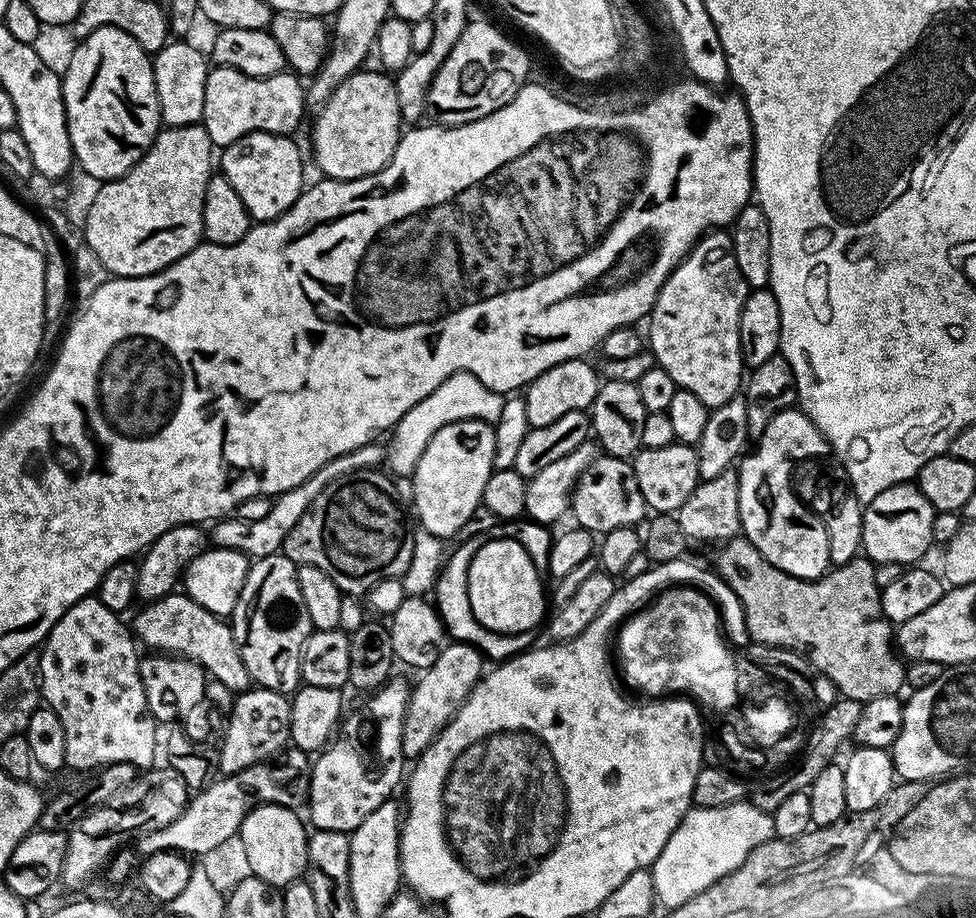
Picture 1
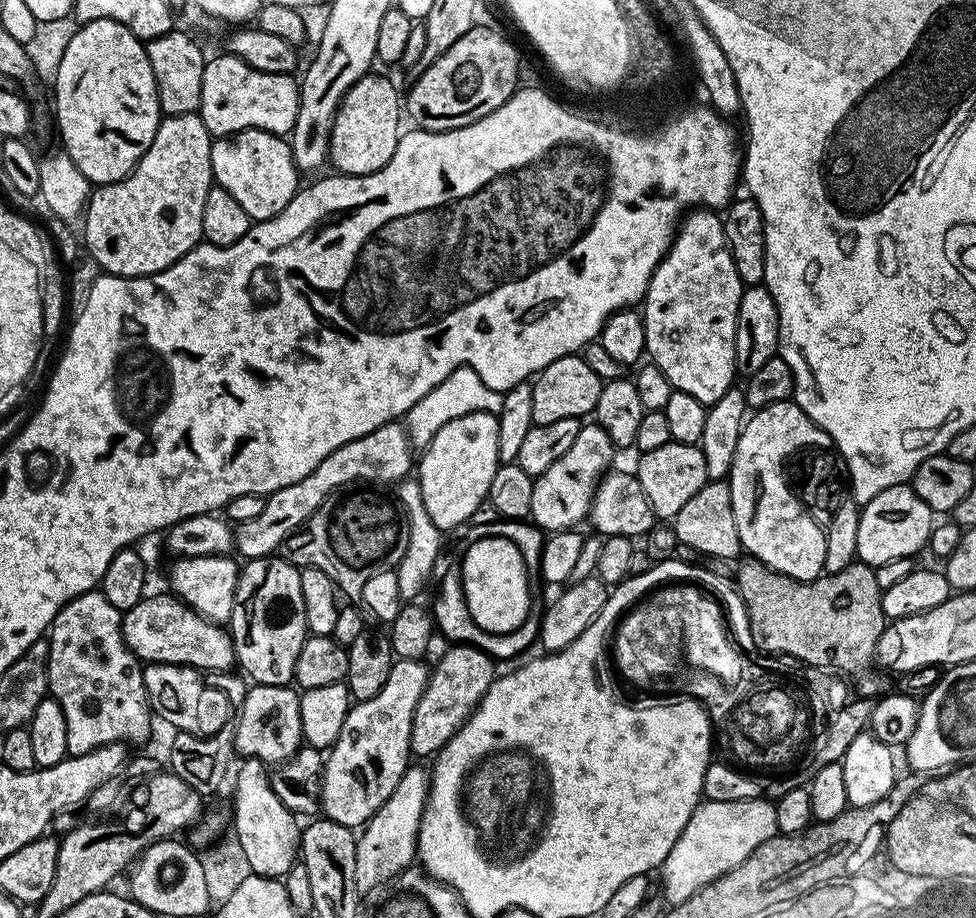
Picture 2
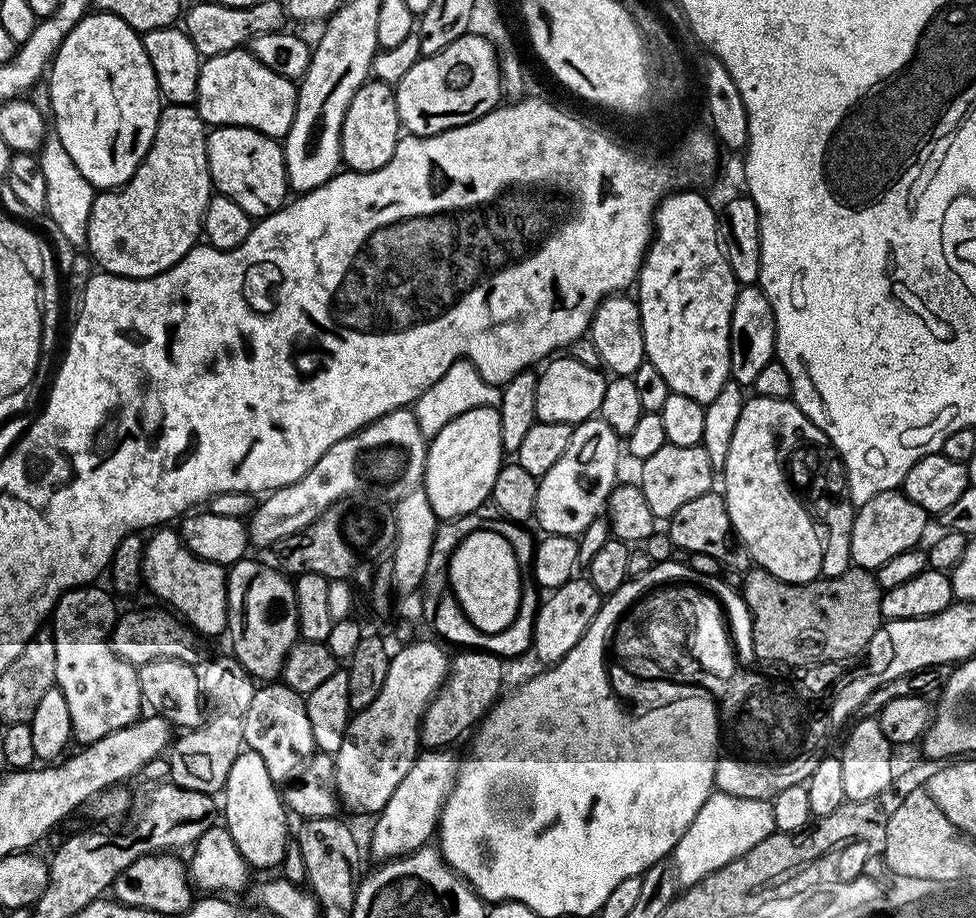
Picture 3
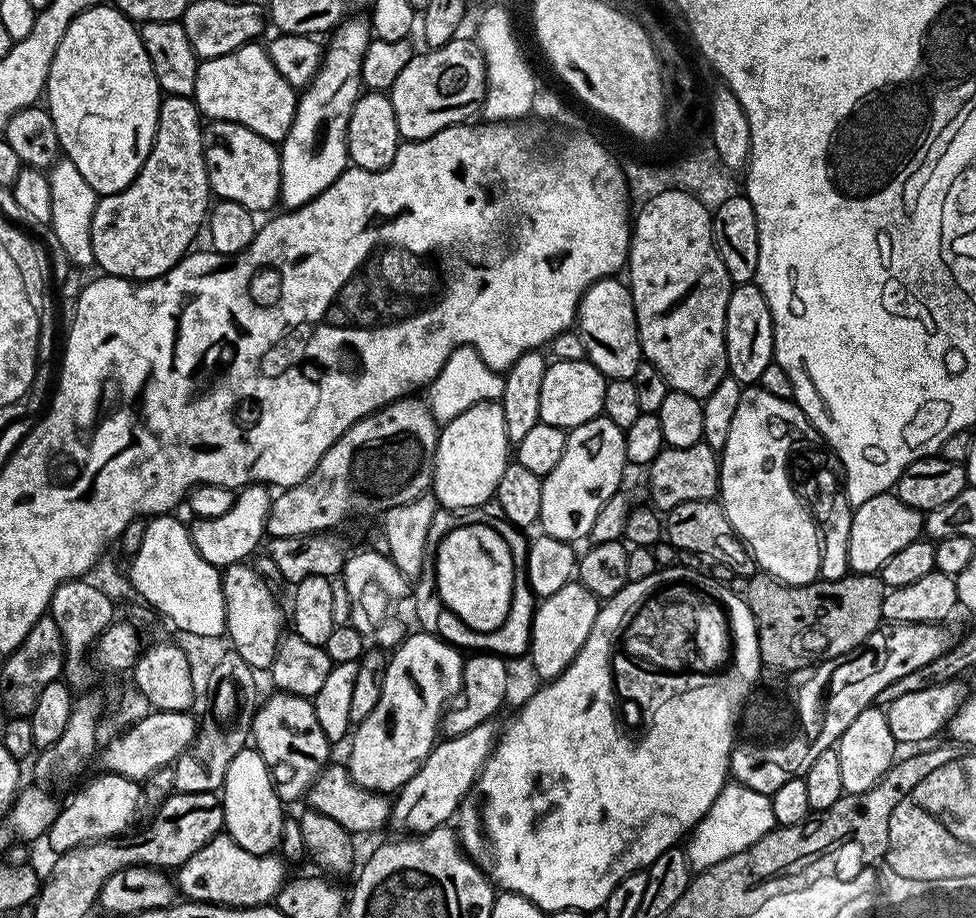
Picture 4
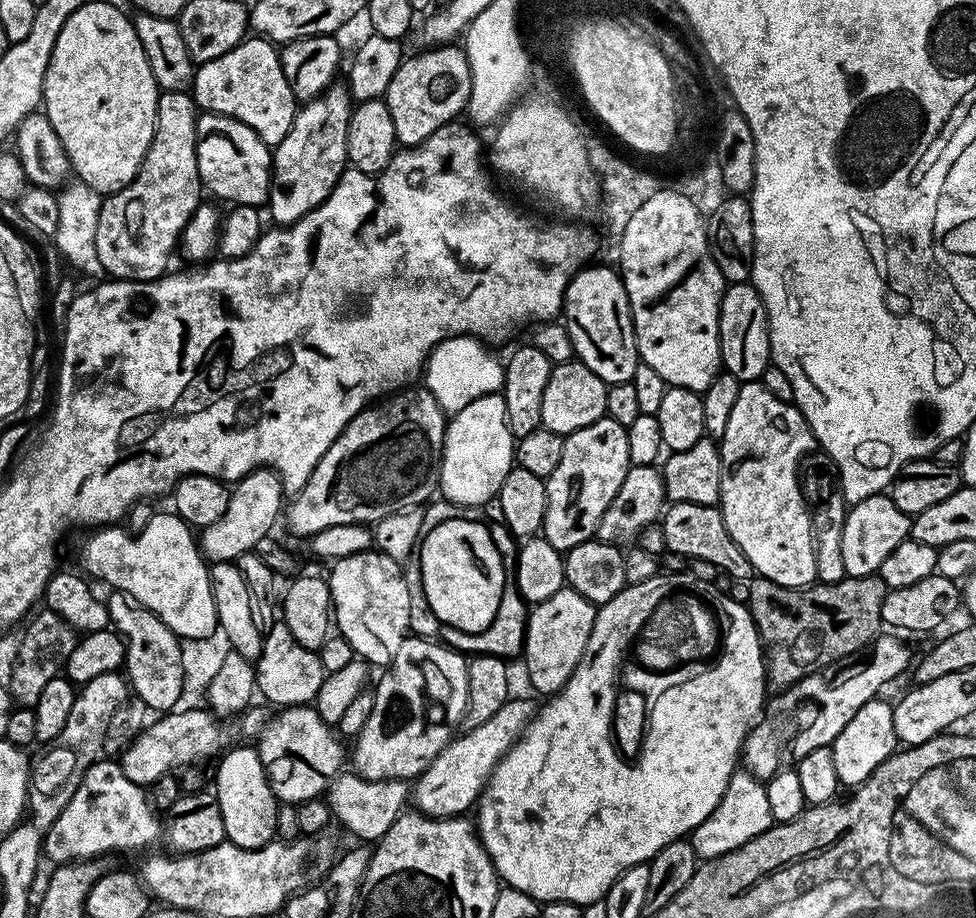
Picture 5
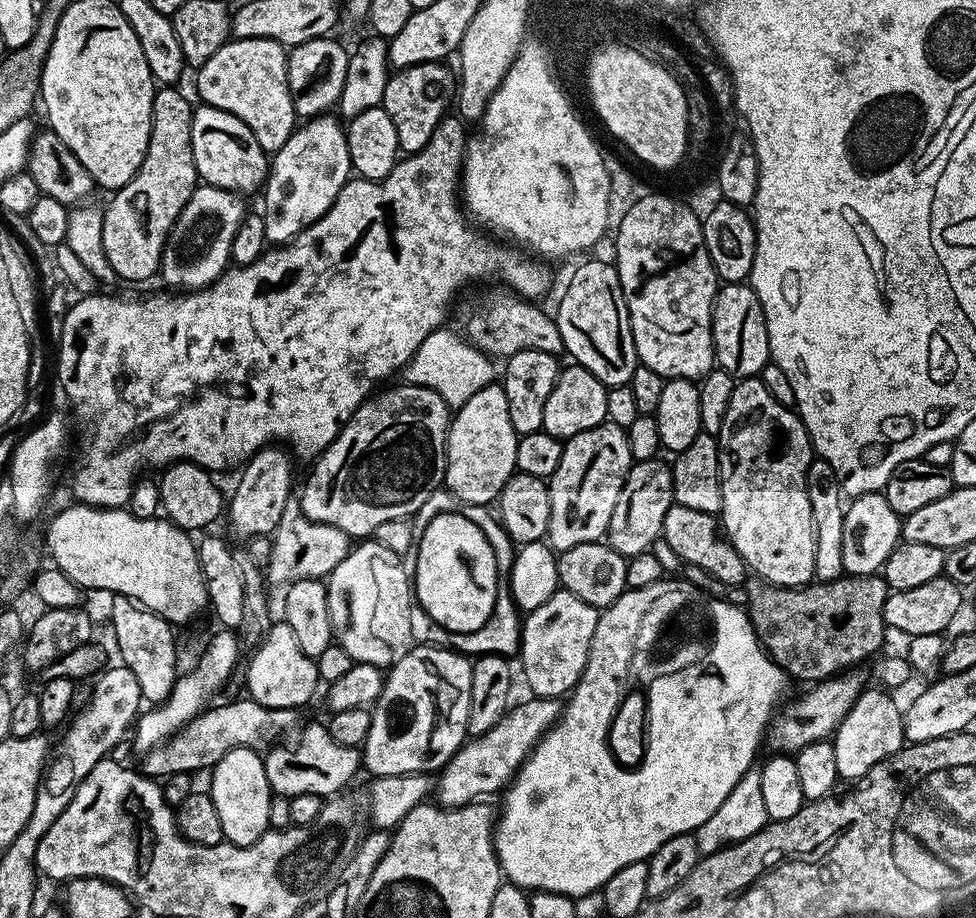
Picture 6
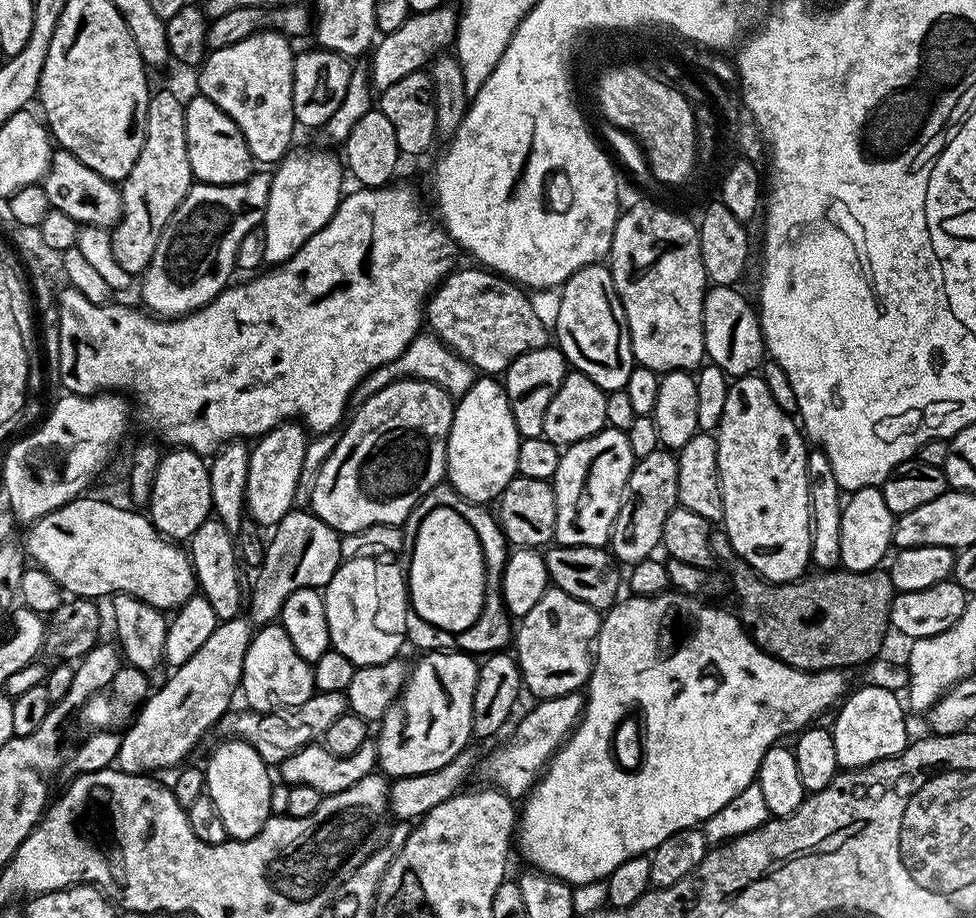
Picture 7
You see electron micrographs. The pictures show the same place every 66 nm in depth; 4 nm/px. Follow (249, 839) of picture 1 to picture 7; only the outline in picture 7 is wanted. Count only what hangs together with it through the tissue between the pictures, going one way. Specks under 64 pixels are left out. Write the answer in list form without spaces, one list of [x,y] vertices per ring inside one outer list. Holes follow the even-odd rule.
[[[228,738],[212,752],[206,763],[206,795],[218,806],[218,814],[233,840],[249,840],[262,830],[271,812],[271,790],[274,785],[269,765],[245,740]]]

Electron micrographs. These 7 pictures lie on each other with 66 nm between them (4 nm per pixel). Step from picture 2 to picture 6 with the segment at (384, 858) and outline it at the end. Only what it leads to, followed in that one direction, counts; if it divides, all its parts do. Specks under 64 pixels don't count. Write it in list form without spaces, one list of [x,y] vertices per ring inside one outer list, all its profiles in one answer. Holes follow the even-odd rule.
[[[532,696],[527,698],[520,705],[513,707],[504,713],[501,718],[490,730],[486,730],[480,736],[473,736],[461,748],[454,753],[447,764],[440,769],[438,779],[434,784],[434,796],[443,807],[460,808],[464,804],[471,804],[479,801],[481,798],[492,798],[501,790],[508,787],[512,783],[512,777],[515,776],[517,770],[524,765],[524,759],[531,754],[536,748],[536,743],[542,739],[560,718],[562,704],[559,699],[549,698],[547,696]]]

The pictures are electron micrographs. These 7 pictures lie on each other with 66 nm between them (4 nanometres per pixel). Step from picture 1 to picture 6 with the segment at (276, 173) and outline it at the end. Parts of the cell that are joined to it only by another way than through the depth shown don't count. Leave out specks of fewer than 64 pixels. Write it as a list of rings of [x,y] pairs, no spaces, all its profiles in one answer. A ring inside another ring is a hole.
[[[201,103],[192,114],[190,142],[194,154],[196,175],[203,183],[213,184],[216,188],[225,188],[231,192],[249,194],[267,181],[270,167],[269,153],[258,146],[258,138],[234,114],[218,110],[214,106]]]

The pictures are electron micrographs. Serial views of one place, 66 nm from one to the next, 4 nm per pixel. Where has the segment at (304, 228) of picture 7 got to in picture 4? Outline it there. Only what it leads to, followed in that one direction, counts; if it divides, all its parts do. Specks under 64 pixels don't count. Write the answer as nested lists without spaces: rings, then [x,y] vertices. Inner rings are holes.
[[[349,18],[331,33],[319,70],[299,93],[292,128],[279,145],[280,199],[285,209],[306,206],[329,188],[349,167],[348,123],[352,107],[362,95],[362,58],[368,49],[370,28],[360,18]]]

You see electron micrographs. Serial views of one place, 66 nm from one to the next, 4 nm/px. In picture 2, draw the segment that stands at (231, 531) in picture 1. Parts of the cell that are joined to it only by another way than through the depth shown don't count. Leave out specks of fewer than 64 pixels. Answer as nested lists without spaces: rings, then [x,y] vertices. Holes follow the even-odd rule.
[[[393,422],[391,424],[383,424],[378,430],[374,430],[370,434],[366,434],[365,436],[363,436],[362,438],[358,438],[354,442],[346,442],[346,446],[342,446],[338,450],[334,450],[334,454],[330,454],[329,456],[327,456],[324,459],[324,461],[322,461],[321,464],[318,465],[317,468],[315,468],[314,471],[312,471],[310,474],[306,474],[306,478],[302,478],[298,482],[294,482],[290,486],[286,486],[282,490],[278,490],[277,492],[272,493],[271,496],[267,497],[266,503],[264,505],[264,509],[262,510],[262,514],[260,515],[259,520],[253,520],[251,525],[250,525],[251,531],[254,530],[254,531],[256,531],[256,533],[254,533],[253,536],[251,536],[251,534],[248,533],[248,530],[241,531],[244,533],[242,533],[241,536],[239,533],[239,536],[238,536],[239,547],[240,547],[240,544],[244,548],[256,547],[256,549],[254,549],[254,552],[255,552],[255,555],[257,555],[257,556],[271,556],[271,555],[273,555],[274,550],[279,549],[280,545],[283,544],[284,539],[286,539],[287,536],[292,535],[292,533],[295,532],[297,528],[303,528],[304,525],[307,524],[309,518],[313,514],[315,514],[315,512],[318,510],[318,506],[322,506],[322,502],[325,500],[325,498],[327,498],[328,495],[331,494],[331,492],[343,489],[345,486],[355,485],[355,484],[352,484],[355,482],[355,480],[364,480],[364,481],[360,481],[360,482],[367,482],[369,485],[372,485],[372,486],[384,486],[384,485],[380,485],[380,484],[391,484],[391,486],[396,486],[400,483],[401,480],[403,480],[405,477],[407,477],[409,475],[409,473],[411,473],[413,471],[414,456],[413,456],[413,460],[412,460],[412,455],[414,455],[414,449],[412,447],[411,440],[408,439],[408,433],[407,433],[407,431],[405,431],[405,429],[403,427],[401,427],[401,425],[399,423],[396,423],[396,422]]]

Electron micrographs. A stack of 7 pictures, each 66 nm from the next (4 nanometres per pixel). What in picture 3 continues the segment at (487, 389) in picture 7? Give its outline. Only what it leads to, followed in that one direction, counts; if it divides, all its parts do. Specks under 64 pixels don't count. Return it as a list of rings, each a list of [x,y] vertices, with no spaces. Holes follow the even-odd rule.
[[[496,408],[466,410],[466,414],[454,418],[454,422],[442,426],[439,434],[431,437],[422,485],[437,521],[479,513],[480,507],[489,503],[494,478],[498,478],[505,456],[502,422]]]

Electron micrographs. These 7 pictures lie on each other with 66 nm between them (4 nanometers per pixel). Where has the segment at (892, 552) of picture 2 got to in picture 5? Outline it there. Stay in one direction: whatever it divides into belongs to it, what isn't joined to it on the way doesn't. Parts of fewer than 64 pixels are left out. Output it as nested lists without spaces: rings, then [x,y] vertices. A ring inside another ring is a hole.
[[[891,495],[871,496],[847,509],[842,530],[842,566],[845,576],[870,576],[879,573],[882,562],[894,551],[894,546],[909,539],[910,517],[894,506]]]

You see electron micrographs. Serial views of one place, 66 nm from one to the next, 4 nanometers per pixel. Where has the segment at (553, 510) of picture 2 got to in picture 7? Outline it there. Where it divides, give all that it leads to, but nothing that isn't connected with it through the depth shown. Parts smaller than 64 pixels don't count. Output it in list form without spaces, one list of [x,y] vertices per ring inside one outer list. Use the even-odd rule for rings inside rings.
[[[605,426],[601,432],[561,451],[554,477],[556,490],[556,544],[605,547],[611,541],[614,518],[637,457],[630,450],[628,433]]]

